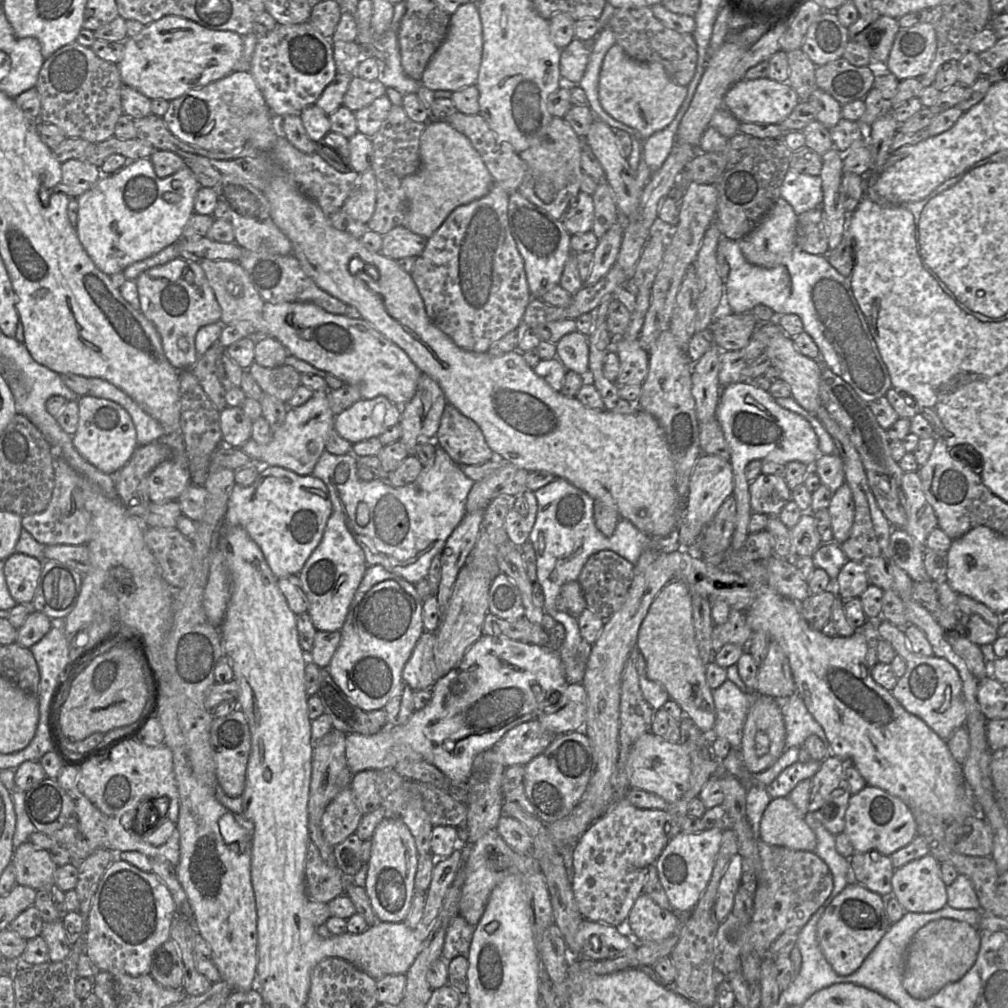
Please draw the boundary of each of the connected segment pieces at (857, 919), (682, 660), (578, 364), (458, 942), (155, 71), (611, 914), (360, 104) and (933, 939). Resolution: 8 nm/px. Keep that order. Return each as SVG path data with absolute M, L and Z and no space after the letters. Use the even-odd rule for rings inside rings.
M849 883L832 901L817 924L821 951L842 976L857 971L887 933L891 923L886 915L886 899L857 883Z
M673 579L667 583L654 598L638 632L637 649L643 654L647 663L648 677L661 684L703 733L712 733L716 709L712 690L706 681L706 666L703 664L695 639L692 613L693 596L687 584L680 579Z
M575 331L563 336L556 343L556 358L568 371L580 374L589 380L589 345L587 336Z
M457 916L450 923L442 949L442 959L446 962L457 956L466 956L475 931L475 926L469 924L463 917Z
M166 15L145 25L138 34L127 37L123 44L123 56L117 64L121 81L123 85L135 89L150 100L171 101L189 90L226 77L238 70L243 51L243 39L238 33L208 29L190 19L175 15Z
M623 797L610 804L609 811L586 829L573 848L572 879L575 900L584 919L615 927L623 926L635 901L643 893L650 865L656 862L668 843L666 822L667 811L638 808Z
M353 75L343 96L342 105L355 112L368 106L376 98L385 95L386 89L378 79L365 80Z
M942 918L927 923L908 945L902 974L903 987L915 999L932 997L947 984L965 976L977 960L980 944L980 930L965 922Z

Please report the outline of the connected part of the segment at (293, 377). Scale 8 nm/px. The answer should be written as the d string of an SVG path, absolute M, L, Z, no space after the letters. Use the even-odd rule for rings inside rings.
M253 362L248 368L259 387L266 394L287 402L301 384L301 374L291 366L265 368Z

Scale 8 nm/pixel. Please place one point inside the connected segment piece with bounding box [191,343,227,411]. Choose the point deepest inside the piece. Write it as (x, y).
(205, 369)

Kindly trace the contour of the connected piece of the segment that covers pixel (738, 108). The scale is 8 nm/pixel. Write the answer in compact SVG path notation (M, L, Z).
M770 78L741 79L733 84L723 98L726 107L739 122L780 124L800 102L796 91L788 82Z

